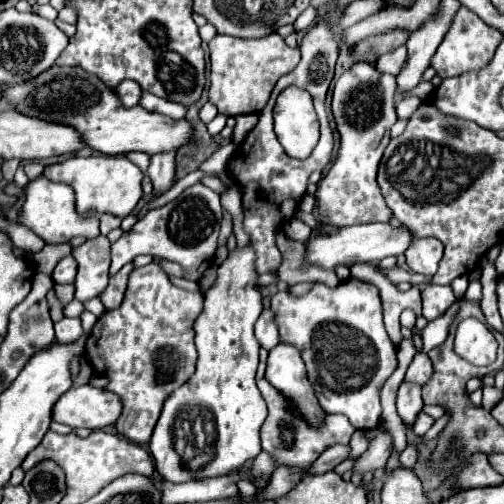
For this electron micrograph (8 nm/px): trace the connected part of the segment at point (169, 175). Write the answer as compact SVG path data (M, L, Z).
M162 152L162 154L152 156L152 164L148 168L148 176L154 184L152 200L172 188L172 184L174 184L174 156L176 156L176 152Z

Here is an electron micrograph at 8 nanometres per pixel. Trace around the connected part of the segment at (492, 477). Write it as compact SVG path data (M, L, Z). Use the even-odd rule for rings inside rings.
M474 454L472 464L458 474L458 484L464 490L478 486L496 486L502 484L502 476L492 470L492 466L486 460L486 454Z

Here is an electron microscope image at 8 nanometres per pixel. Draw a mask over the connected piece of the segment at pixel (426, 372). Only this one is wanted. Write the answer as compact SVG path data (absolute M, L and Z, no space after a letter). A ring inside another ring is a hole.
M418 352L412 360L412 364L408 366L408 372L406 372L406 382L412 382L412 384L418 384L418 386L424 386L426 380L430 380L430 376L434 374L434 368L430 364L430 358L428 354L424 352Z

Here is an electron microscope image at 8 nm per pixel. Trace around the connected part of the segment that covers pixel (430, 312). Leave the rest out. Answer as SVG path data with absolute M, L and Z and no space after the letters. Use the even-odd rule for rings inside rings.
M428 284L422 290L422 316L426 320L436 320L442 316L452 304L456 302L456 296L452 292L452 286L436 286Z

